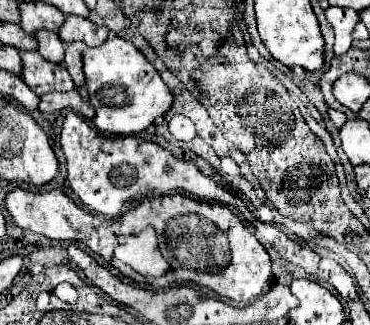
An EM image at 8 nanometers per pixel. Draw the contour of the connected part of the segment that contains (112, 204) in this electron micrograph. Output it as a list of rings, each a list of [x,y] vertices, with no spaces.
[[[68,113],[64,119],[60,147],[66,155],[70,189],[90,211],[104,217],[118,217],[128,201],[142,197],[148,191],[158,195],[168,195],[170,191],[186,191],[200,199],[224,203],[226,207],[242,213],[242,217],[258,229],[256,237],[284,237],[284,241],[278,241],[278,253],[284,257],[288,257],[288,247],[294,245],[294,237],[308,237],[308,225],[284,217],[274,205],[270,205],[264,197],[264,191],[258,189],[258,181],[246,181],[244,177],[238,181],[238,185],[234,183],[234,187],[220,187],[212,177],[202,175],[194,163],[176,159],[160,145],[140,137],[108,137],[90,127],[88,121],[76,113]]]

